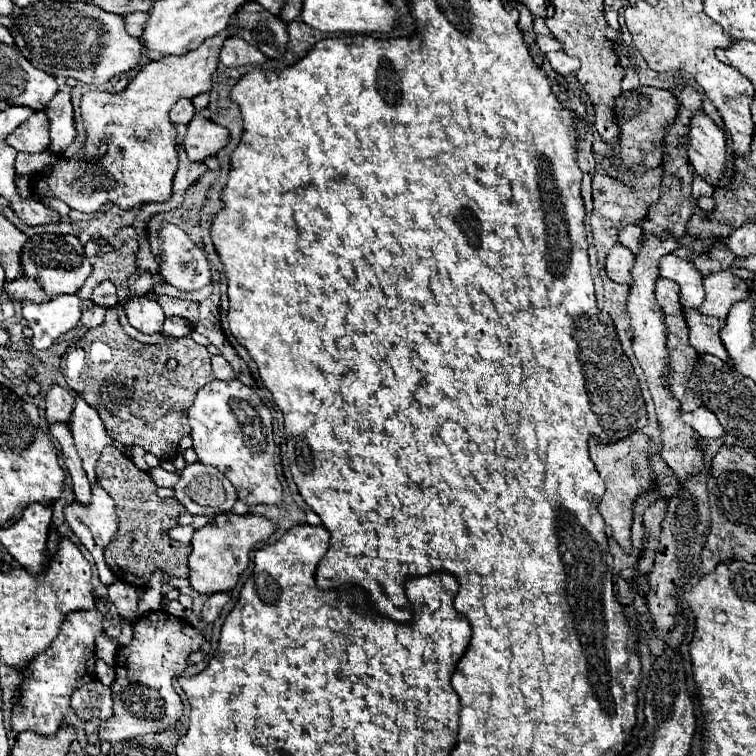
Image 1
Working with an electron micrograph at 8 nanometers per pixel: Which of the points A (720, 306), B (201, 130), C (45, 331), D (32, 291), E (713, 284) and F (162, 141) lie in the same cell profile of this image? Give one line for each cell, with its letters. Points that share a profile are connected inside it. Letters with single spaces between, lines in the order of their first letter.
A E
B
C
D
F

